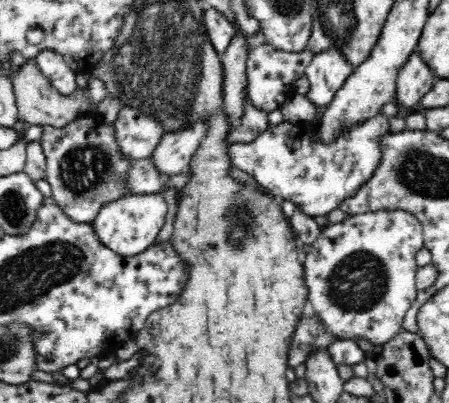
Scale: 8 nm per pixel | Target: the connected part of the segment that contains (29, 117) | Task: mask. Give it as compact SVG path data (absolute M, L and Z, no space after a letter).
M28 59L26 64L22 66L23 70L14 72L12 82L14 94L16 95L16 104L19 118L23 122L30 122L32 125L44 126L48 125L54 128L64 128L73 120L82 118L90 113L97 113L97 105L90 101L88 84L86 88L76 87L74 92L64 96L58 92L46 78L37 69L32 59Z

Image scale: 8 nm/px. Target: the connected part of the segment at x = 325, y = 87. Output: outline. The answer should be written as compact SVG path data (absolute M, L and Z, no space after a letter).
M336 47L315 54L305 72L312 86L307 94L310 102L321 107L329 105L335 92L344 86L354 69Z

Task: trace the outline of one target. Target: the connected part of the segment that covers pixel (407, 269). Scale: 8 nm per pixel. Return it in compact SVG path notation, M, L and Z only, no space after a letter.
M402 210L393 211L376 211L367 212L366 214L357 214L354 216L346 216L346 218L339 223L331 224L330 227L321 231L320 236L311 244L312 250L305 255L305 261L303 267L305 270L306 287L308 288L308 305L309 309L313 310L323 320L323 323L330 332L338 339L354 339L356 336L360 336L369 340L372 344L380 345L388 342L393 336L396 336L398 332L403 330L403 320L406 312L416 298L419 291L416 287L416 274L419 269L414 260L416 252L423 247L424 237L422 236L422 225L418 222L416 217L410 213Z

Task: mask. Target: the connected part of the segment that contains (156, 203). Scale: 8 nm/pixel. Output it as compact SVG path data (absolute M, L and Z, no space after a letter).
M160 193L128 195L102 204L91 222L96 236L104 246L120 256L134 256L144 252L156 240L164 218L168 214L166 199Z

